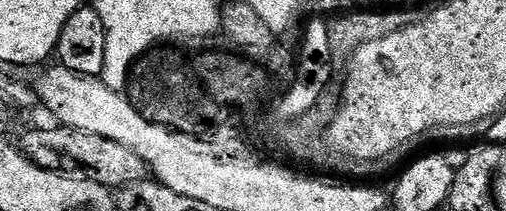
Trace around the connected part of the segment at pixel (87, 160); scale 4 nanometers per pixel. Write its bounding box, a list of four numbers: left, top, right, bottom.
[20,124,148,188]

